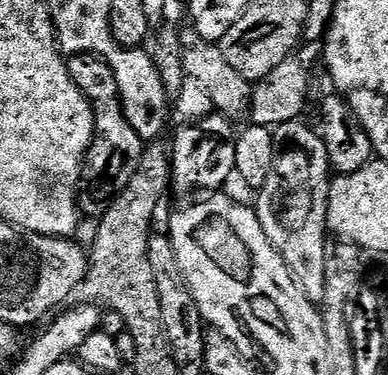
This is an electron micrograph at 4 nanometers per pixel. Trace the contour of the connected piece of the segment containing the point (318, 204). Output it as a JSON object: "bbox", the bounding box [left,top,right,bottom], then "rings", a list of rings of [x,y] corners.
{"bbox":[255,120,331,303],"rings":[[[295,120],[274,128],[275,159],[271,175],[258,192],[255,208],[267,239],[282,255],[308,298],[320,303],[329,246],[327,217],[331,170],[322,136],[316,130],[303,129],[301,124],[300,120]]]}

